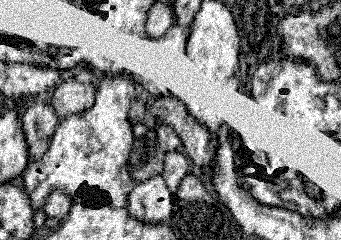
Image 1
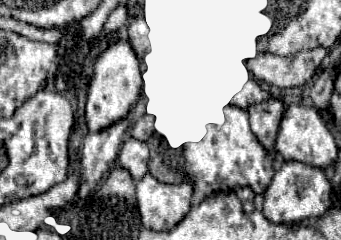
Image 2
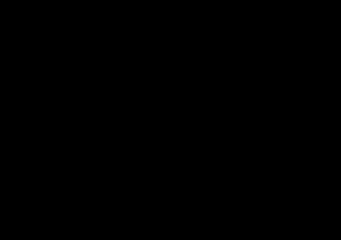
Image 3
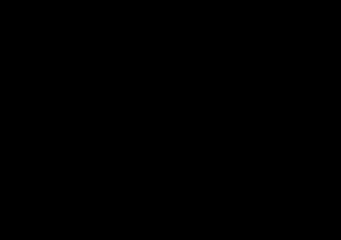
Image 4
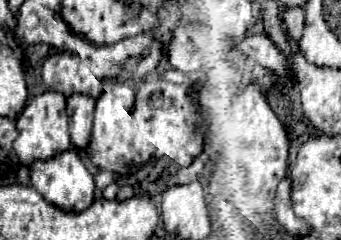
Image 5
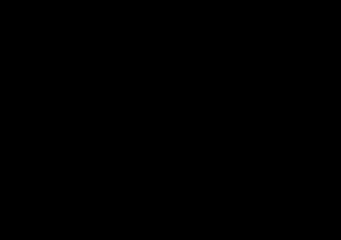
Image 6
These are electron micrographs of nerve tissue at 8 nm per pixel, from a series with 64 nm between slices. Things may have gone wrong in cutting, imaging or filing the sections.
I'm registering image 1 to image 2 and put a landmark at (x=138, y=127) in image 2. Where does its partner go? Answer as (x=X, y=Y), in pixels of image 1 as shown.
(x=169, y=130)

